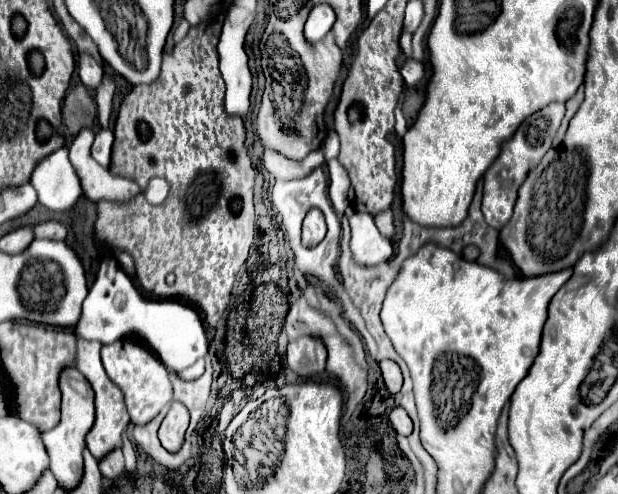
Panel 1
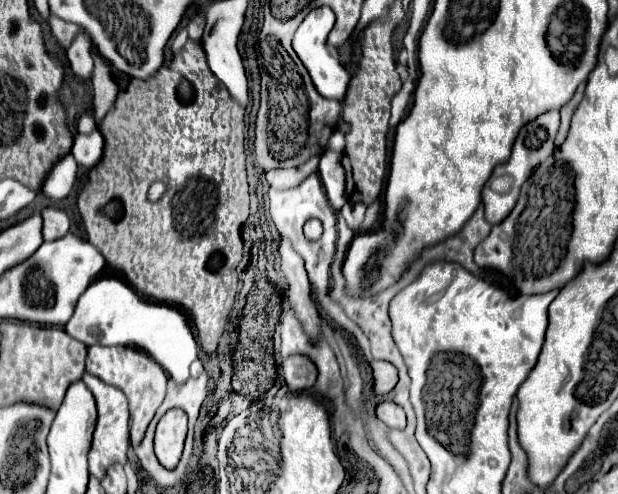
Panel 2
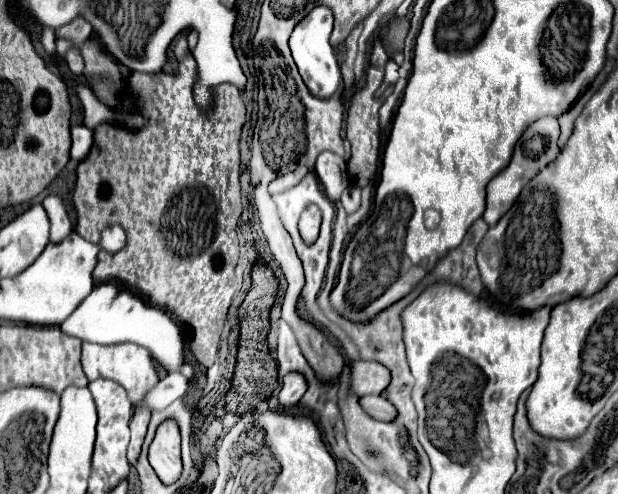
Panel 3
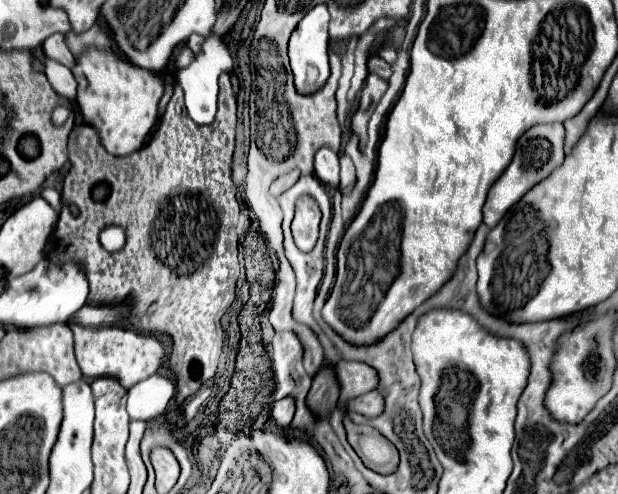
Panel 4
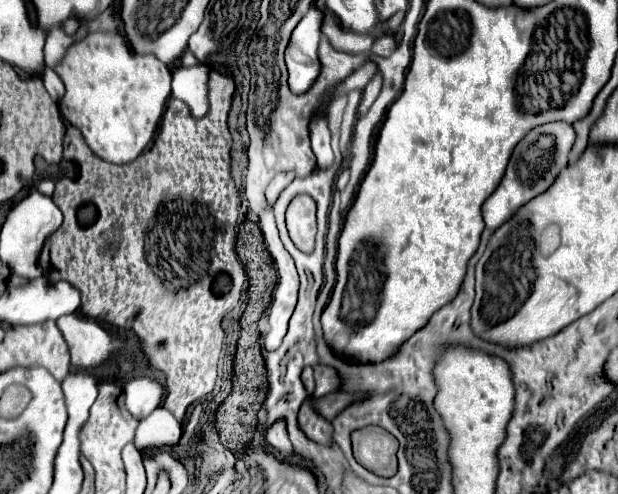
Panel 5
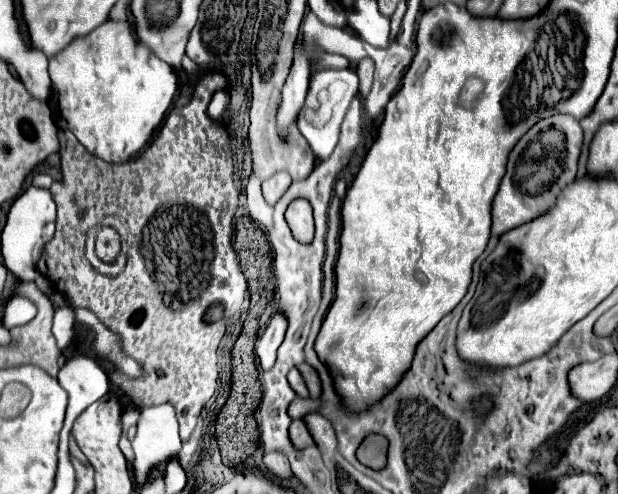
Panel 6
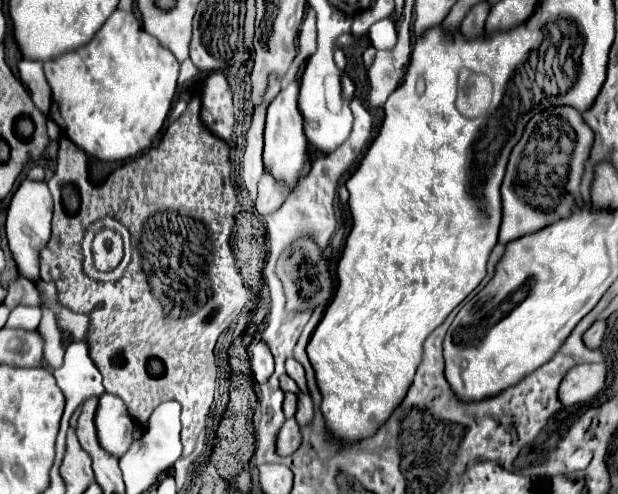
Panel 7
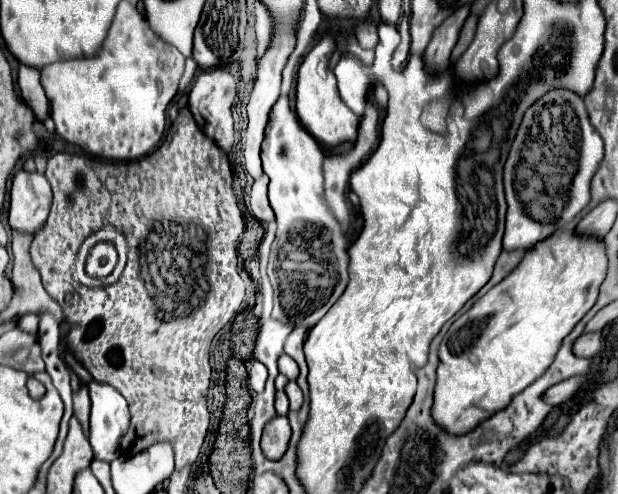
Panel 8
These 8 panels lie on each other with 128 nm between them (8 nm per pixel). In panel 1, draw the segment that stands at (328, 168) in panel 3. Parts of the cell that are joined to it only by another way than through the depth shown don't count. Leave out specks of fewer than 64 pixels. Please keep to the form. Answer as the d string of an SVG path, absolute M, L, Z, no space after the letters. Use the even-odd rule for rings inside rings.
M338 160L328 162L328 174L330 174L330 200L334 204L336 214L342 216L346 206L348 206L346 192L348 192L350 180L348 180L348 174L346 174L346 170L342 168L342 164Z

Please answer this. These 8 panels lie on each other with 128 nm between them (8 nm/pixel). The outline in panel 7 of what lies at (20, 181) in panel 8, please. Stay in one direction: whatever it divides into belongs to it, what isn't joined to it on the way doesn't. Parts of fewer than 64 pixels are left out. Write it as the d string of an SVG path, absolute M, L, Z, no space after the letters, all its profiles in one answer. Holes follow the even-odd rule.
M24 180L12 196L6 216L6 238L12 252L12 258L20 270L20 274L32 282L40 278L38 270L38 254L50 240L50 220L52 220L52 196L46 182Z

